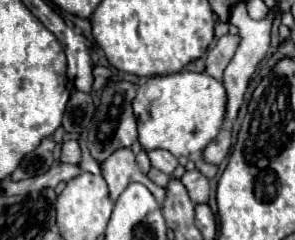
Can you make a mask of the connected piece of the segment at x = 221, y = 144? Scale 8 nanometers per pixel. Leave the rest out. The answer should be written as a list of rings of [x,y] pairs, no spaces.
[[[223,127],[219,131],[219,135],[205,147],[205,151],[203,151],[205,161],[209,161],[213,165],[219,165],[227,157],[229,147],[231,147],[231,129]]]

